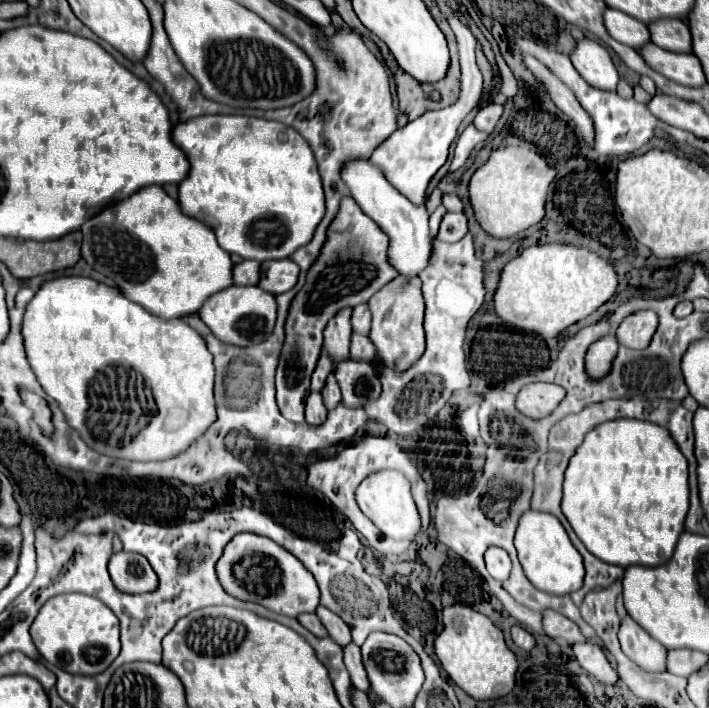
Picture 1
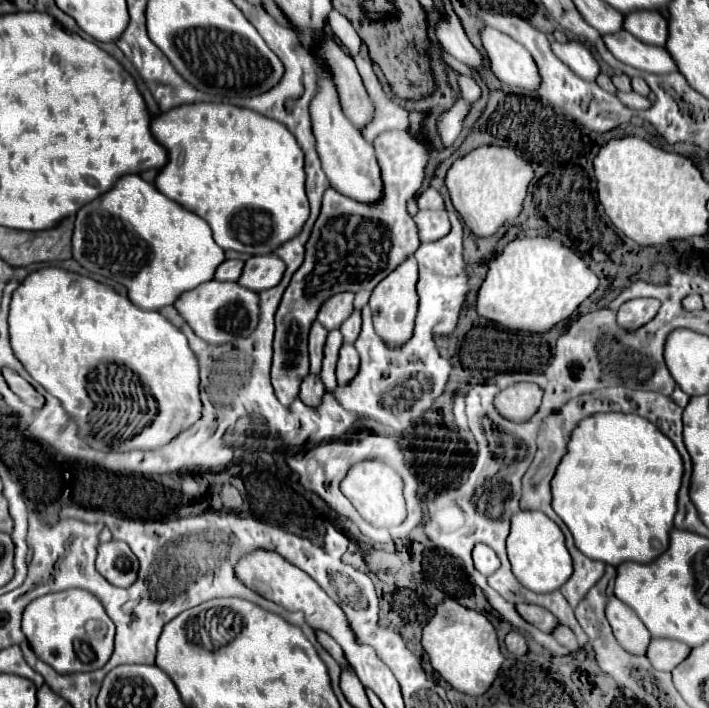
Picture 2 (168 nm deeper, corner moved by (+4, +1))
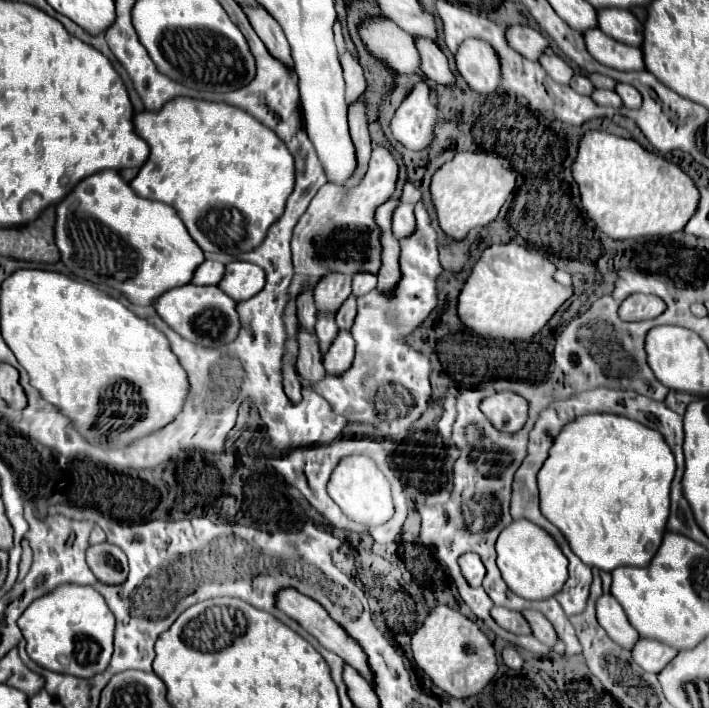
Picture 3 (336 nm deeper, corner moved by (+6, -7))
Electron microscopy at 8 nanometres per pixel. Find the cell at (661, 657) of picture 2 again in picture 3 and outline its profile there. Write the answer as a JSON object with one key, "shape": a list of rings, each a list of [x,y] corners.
{"shape":[[[640,637],[632,649],[632,659],[648,673],[660,673],[678,651],[662,641]]]}

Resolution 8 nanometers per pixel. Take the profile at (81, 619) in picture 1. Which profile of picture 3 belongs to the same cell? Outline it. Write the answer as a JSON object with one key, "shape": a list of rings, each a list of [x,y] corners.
{"shape":[[[64,583],[54,591],[32,601],[20,615],[18,627],[28,641],[26,651],[32,661],[44,669],[90,679],[102,673],[112,657],[114,643],[114,615],[110,613],[104,597],[88,585]]]}

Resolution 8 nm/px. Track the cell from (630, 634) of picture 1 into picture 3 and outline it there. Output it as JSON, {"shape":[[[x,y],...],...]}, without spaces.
{"shape":[[[602,595],[596,601],[596,617],[612,641],[616,641],[624,649],[634,647],[634,643],[638,641],[640,635],[630,625],[626,613],[620,609],[620,603],[612,595]]]}

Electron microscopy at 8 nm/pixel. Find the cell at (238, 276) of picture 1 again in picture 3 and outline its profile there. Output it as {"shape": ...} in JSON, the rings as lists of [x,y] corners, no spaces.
{"shape":[[[204,261],[198,265],[192,277],[192,285],[216,285],[224,275],[224,265],[220,261]]]}

